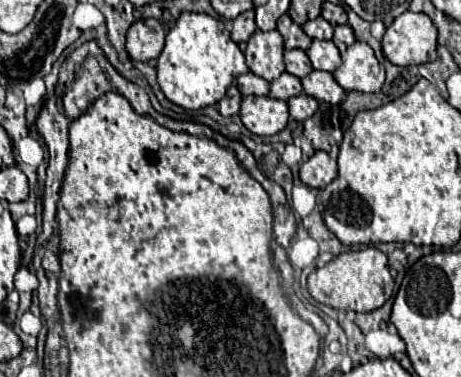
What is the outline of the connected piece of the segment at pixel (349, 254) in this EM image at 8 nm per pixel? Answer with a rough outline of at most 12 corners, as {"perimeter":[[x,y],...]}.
{"perimeter":[[345,251],[309,275],[311,297],[341,311],[393,293],[387,255]]}

